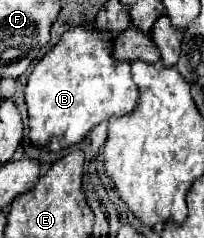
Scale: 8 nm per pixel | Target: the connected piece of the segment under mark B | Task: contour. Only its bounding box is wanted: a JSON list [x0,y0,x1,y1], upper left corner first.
[24,29,138,151]

